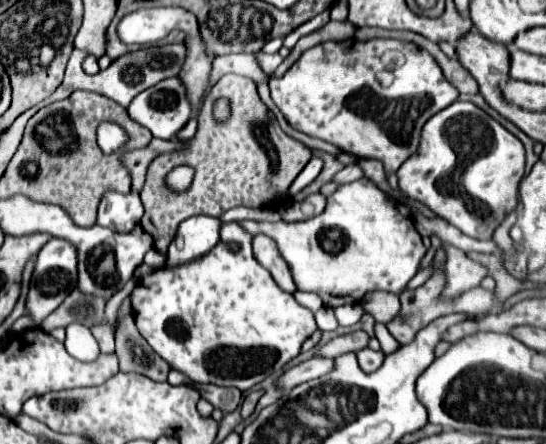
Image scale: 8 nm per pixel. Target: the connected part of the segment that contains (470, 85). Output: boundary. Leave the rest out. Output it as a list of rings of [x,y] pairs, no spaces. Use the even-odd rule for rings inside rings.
[[[393,31],[393,37],[401,37],[401,39],[411,41],[411,43],[415,43],[415,45],[423,47],[425,51],[429,51],[429,53],[435,57],[435,61],[439,63],[439,67],[443,69],[445,79],[447,79],[459,93],[471,93],[471,95],[479,93],[477,81],[469,75],[469,71],[465,71],[465,67],[463,67],[457,59],[449,59],[449,57],[439,49],[437,43],[427,41],[425,37],[417,35],[417,33],[411,33],[411,31]]]

